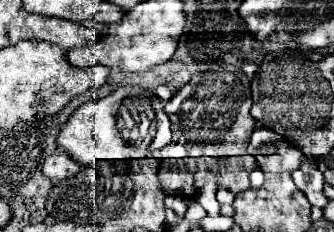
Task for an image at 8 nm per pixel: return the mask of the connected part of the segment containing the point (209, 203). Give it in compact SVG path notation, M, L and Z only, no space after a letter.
M209 173L207 179L205 179L205 185L199 189L197 200L204 209L207 209L209 215L219 215L221 205L216 199L217 187L219 187L217 185L217 175Z

